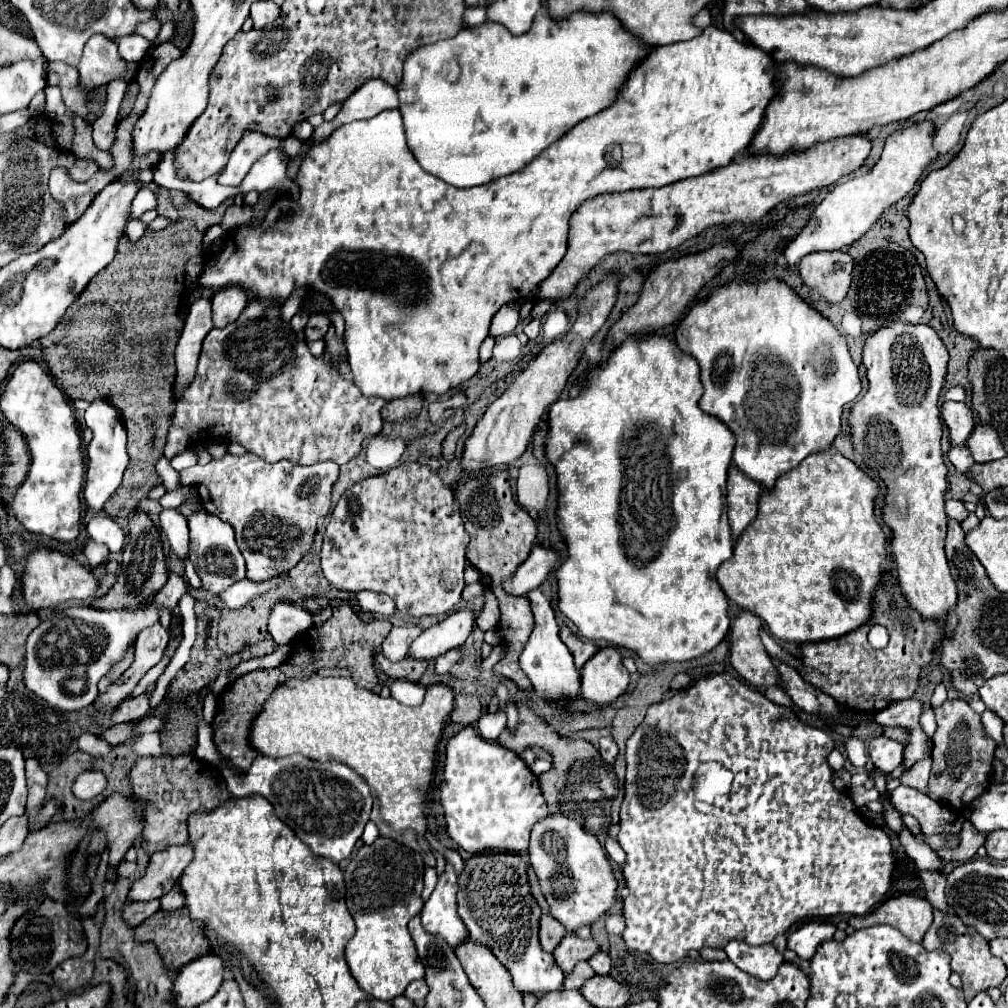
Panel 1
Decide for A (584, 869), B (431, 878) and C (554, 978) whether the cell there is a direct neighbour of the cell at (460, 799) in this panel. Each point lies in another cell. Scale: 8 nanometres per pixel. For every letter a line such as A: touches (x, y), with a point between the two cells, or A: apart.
A: touches (531, 830)
B: apart
C: touches (500, 851)

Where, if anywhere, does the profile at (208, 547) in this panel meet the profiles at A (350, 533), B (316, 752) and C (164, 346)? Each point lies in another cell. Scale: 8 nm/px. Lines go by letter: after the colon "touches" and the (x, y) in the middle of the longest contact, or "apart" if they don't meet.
A: apart
B: apart
C: touches (155, 467)

